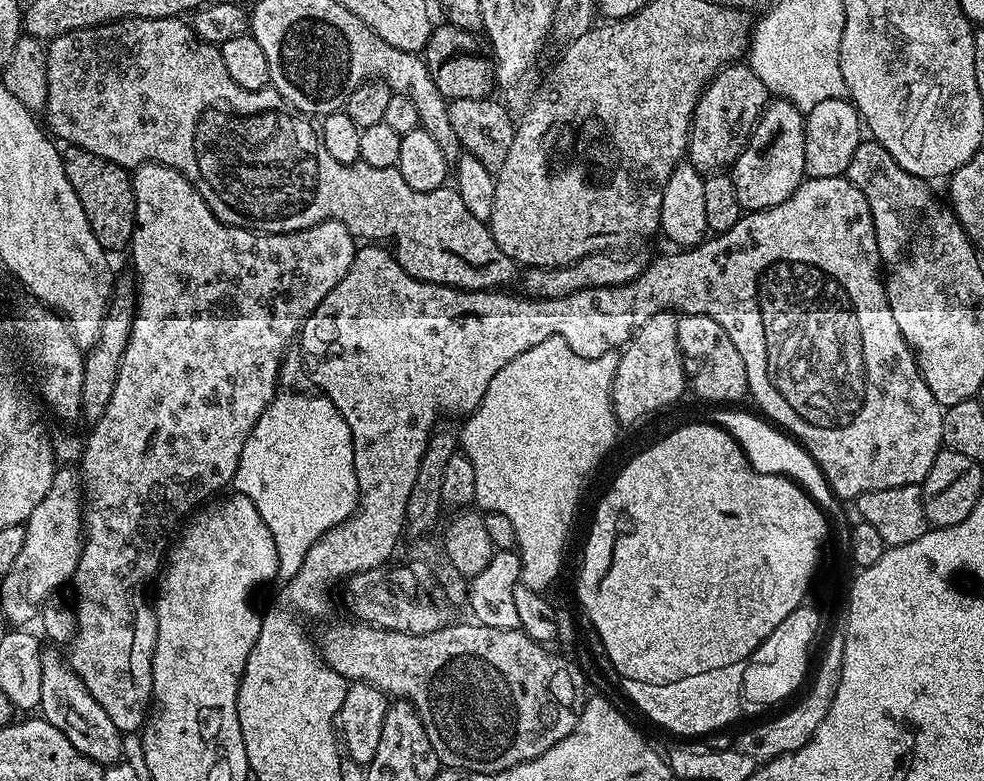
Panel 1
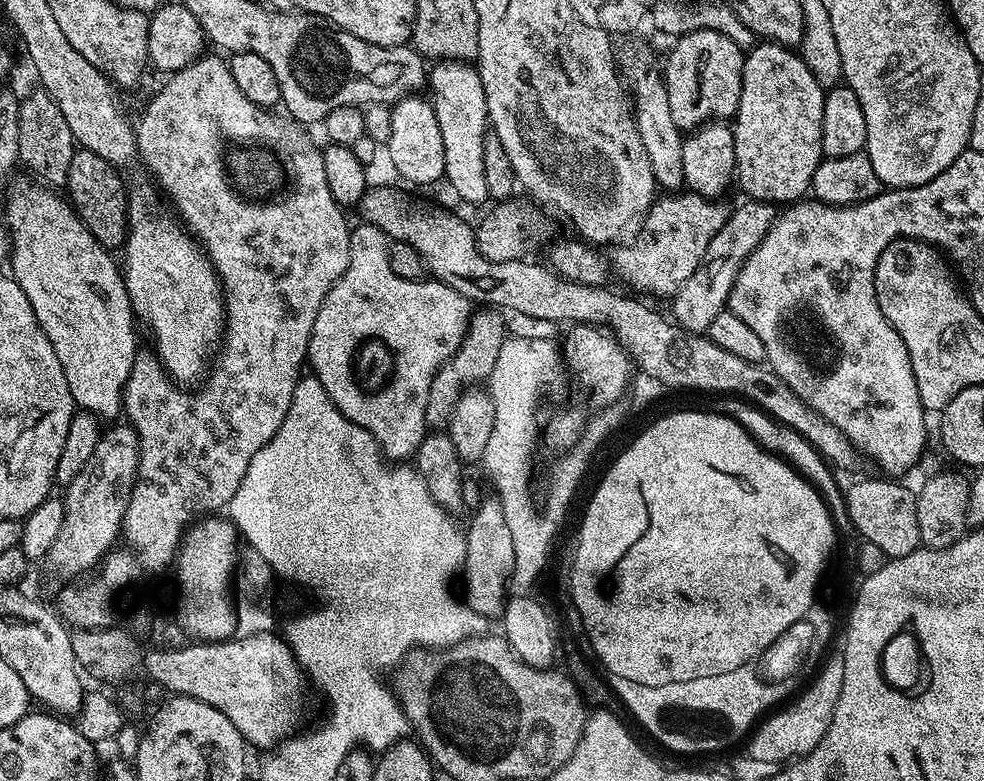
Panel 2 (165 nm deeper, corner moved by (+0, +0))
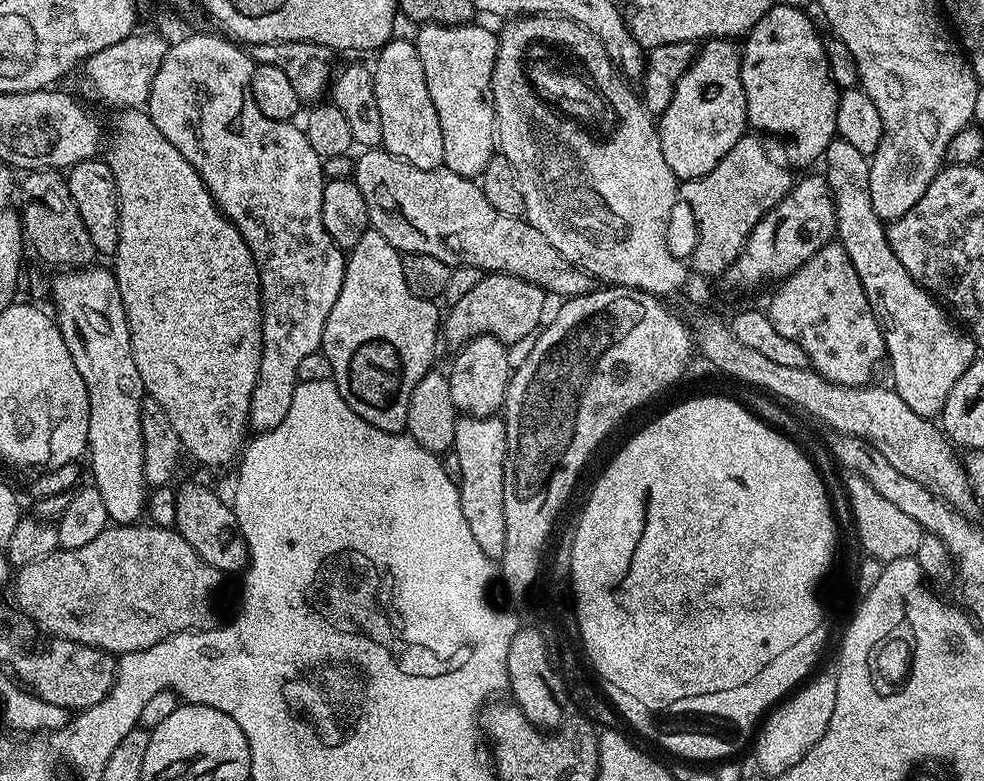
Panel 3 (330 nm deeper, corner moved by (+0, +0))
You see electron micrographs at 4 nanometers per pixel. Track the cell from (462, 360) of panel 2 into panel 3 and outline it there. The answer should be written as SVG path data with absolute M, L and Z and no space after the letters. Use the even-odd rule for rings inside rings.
M501 272L484 274L480 282L471 283L463 295L451 303L449 312L447 309L442 320L443 341L445 339L452 350L462 348L478 336L493 336L505 346L513 346L519 340L527 341L545 319L544 299L546 293L537 284Z

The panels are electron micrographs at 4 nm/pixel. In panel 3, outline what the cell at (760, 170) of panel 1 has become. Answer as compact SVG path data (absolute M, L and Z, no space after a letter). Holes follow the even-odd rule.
M777 2L743 37L740 54L740 73L742 86L746 90L749 125L760 134L769 132L772 136L788 136L788 144L800 164L812 164L815 160L817 163L830 142L837 139L836 119L841 95L841 89L836 87L832 71L828 69L824 40L816 33L816 24L808 14L805 9Z

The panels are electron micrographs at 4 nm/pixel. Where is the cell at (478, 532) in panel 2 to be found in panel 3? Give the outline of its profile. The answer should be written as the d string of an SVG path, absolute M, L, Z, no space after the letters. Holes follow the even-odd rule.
M499 415L465 416L456 421L453 449L462 469L459 486L462 515L470 526L478 546L492 561L499 561L506 550L506 506L504 505L504 463L508 457L506 426Z

